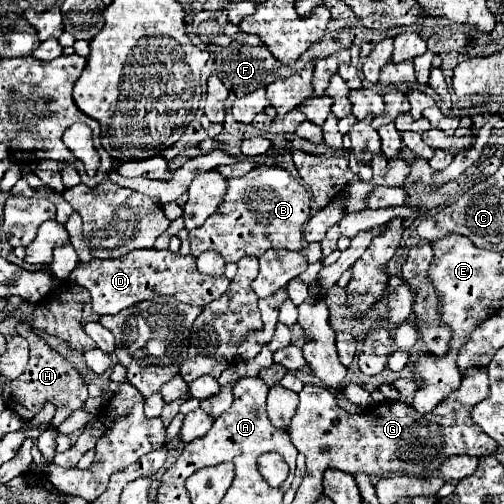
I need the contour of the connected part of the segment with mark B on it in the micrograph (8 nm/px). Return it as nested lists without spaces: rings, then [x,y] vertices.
[[[261,165],[243,177],[229,177],[221,209],[205,225],[189,231],[191,255],[201,255],[211,249],[221,253],[225,263],[237,263],[243,257],[261,257],[269,249],[301,251],[303,223],[311,217],[309,205],[307,189],[281,167]]]

